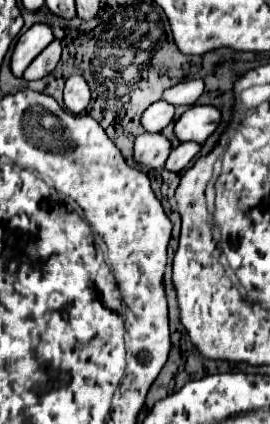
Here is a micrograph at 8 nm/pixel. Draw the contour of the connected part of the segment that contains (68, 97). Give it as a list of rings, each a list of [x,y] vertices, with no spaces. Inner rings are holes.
[[[83,76],[67,78],[65,88],[63,88],[63,102],[69,112],[81,114],[87,108],[89,98],[91,98],[91,92],[89,92],[89,86]]]

